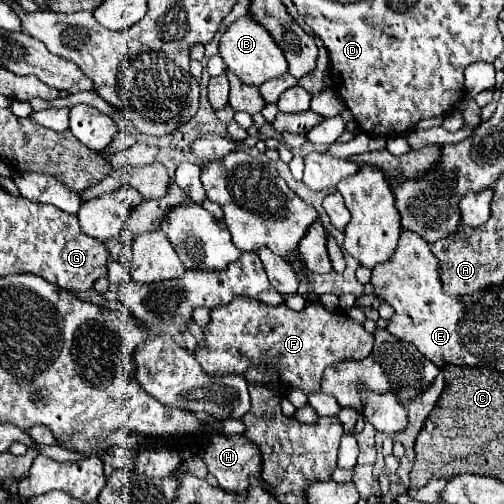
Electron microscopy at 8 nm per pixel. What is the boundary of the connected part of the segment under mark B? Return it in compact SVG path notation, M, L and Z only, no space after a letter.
M242 16L226 28L226 32L220 38L220 56L226 68L232 70L244 84L260 86L266 80L288 72L286 58L278 50L278 44L268 32L264 32L264 26L260 26L252 16Z

